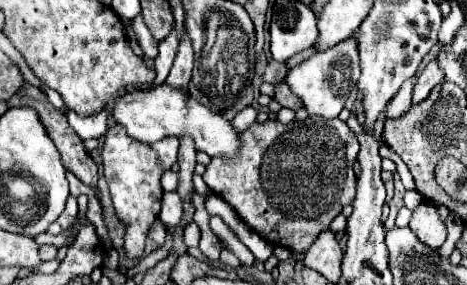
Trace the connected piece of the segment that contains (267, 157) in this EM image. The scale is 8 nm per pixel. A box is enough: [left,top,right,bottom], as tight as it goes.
[203,116,359,254]

